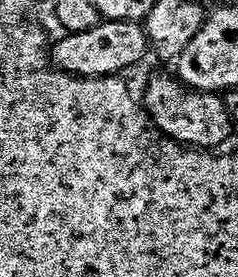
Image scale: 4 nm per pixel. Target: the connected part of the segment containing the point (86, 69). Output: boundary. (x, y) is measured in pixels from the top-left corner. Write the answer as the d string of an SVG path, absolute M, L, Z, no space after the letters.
M115 18L102 20L87 32L66 33L51 46L51 61L58 70L68 70L74 76L83 78L104 78L117 76L128 66L133 66L149 50L149 39L145 37L142 23L137 20Z

